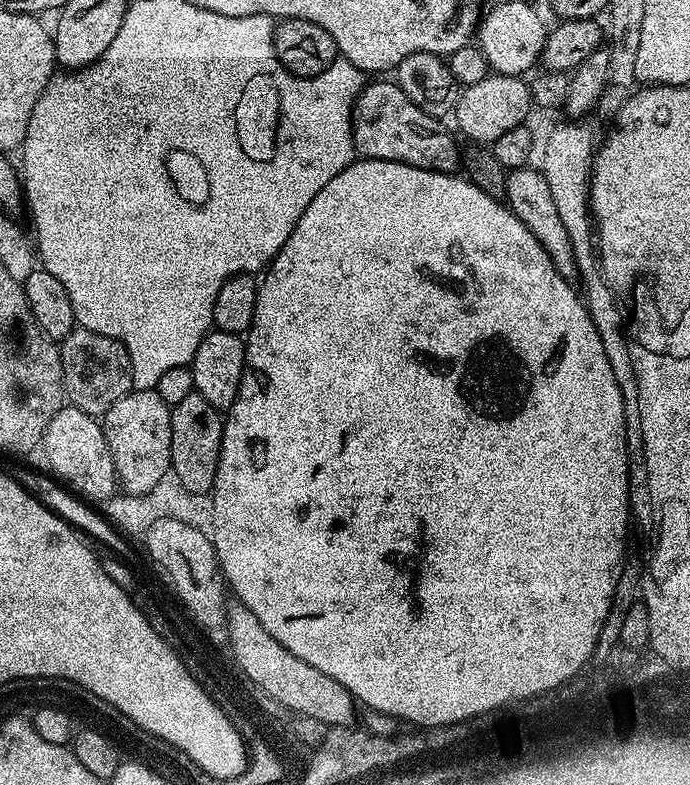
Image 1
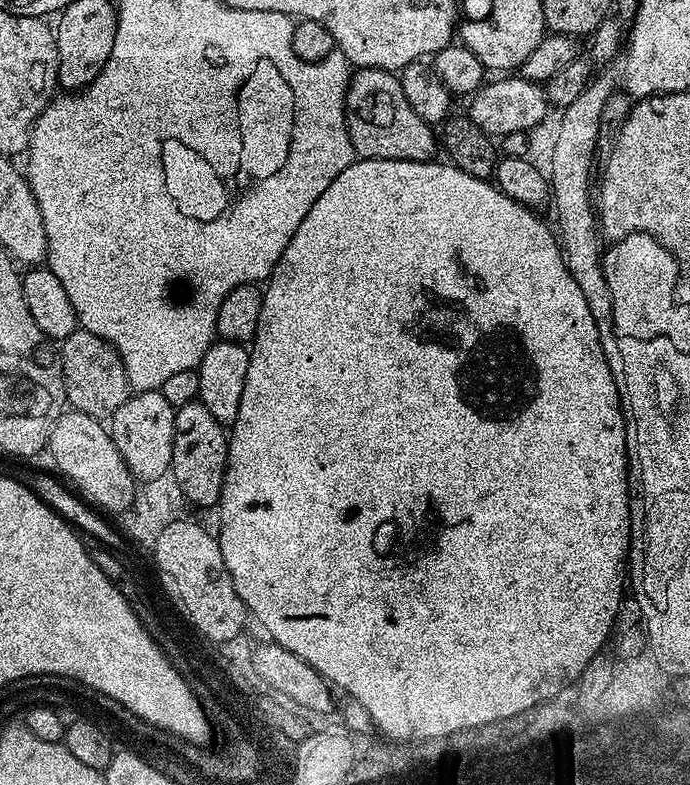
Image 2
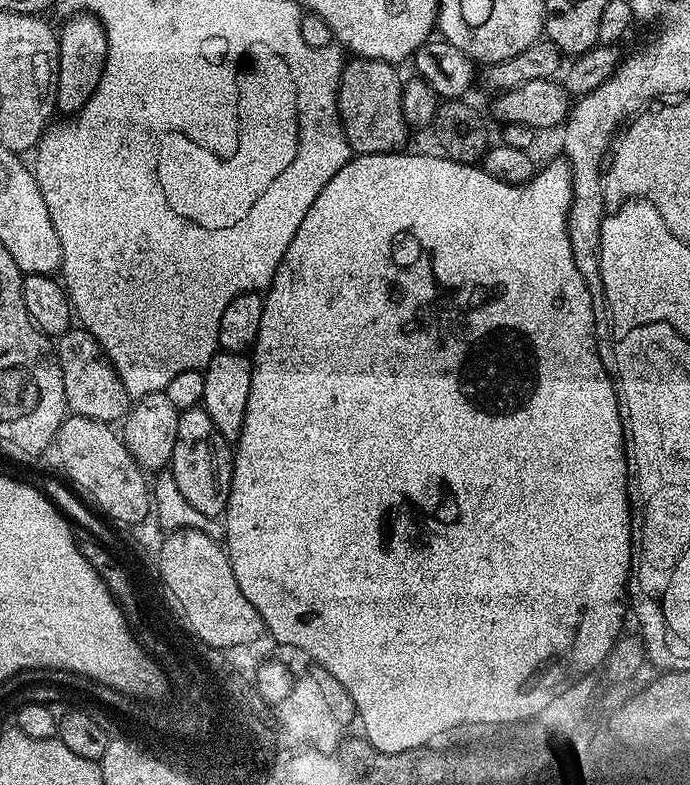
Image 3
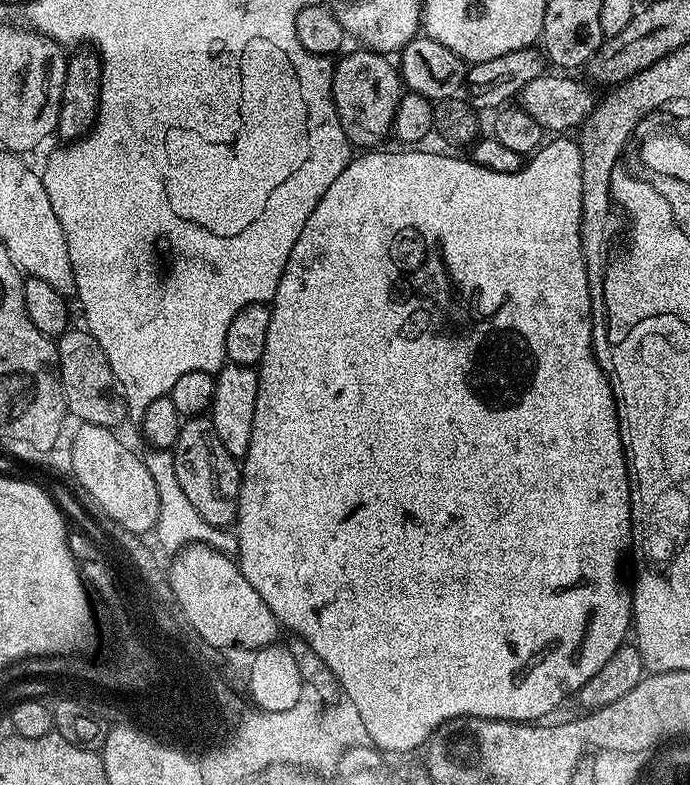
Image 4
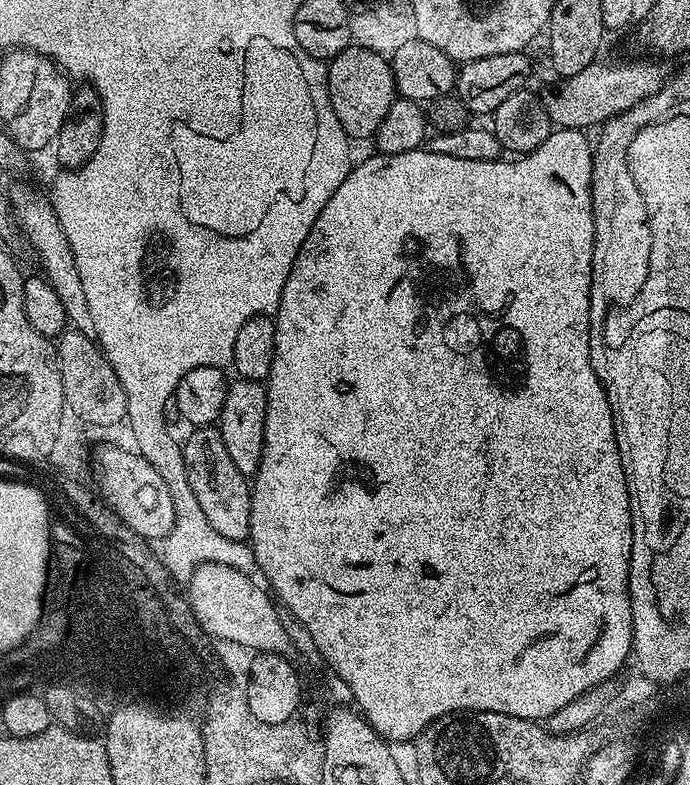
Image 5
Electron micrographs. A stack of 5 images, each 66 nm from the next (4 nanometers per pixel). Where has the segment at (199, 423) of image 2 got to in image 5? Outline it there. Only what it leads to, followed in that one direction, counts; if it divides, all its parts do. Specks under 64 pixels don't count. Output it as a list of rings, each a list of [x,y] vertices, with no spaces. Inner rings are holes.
[[[200,426],[185,439],[182,444],[184,450],[184,465],[186,478],[190,478],[190,486],[198,497],[198,506],[202,506],[210,526],[222,534],[222,538],[248,540],[250,530],[250,502],[252,490],[249,477],[244,476],[234,466],[230,453],[226,451],[226,442],[222,442],[219,427]]]

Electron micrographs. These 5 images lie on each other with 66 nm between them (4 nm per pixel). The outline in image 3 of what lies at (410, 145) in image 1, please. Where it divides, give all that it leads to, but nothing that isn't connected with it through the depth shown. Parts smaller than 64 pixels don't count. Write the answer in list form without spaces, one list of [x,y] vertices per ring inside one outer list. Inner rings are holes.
[[[365,56],[349,59],[340,75],[340,89],[338,90],[338,110],[344,133],[353,153],[365,156],[366,154],[382,154],[383,152],[398,152],[405,147],[410,129],[404,121],[402,106],[400,105],[400,90],[402,76],[399,76],[397,65],[387,64],[385,60],[375,60]]]

